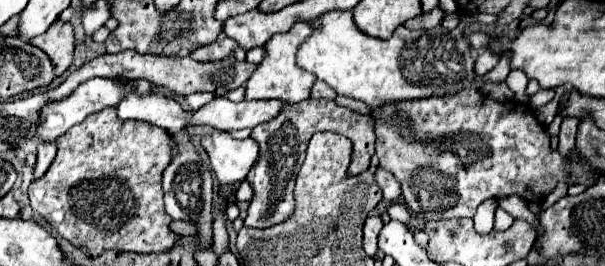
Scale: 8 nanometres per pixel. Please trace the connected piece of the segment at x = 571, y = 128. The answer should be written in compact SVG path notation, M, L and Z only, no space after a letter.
M563 120L559 130L559 152L565 158L575 148L575 134L577 134L579 120Z

